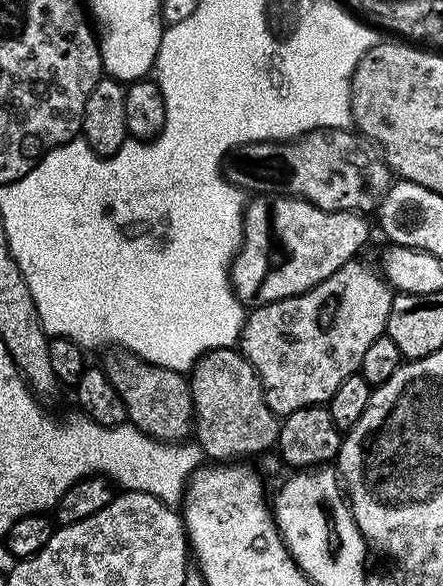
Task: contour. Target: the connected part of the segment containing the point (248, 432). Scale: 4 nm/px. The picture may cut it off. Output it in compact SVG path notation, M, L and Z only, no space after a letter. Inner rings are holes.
M236 348L207 351L193 362L187 380L195 414L195 441L210 462L233 463L238 459L253 459L249 457L276 446L281 421L271 407L267 407L255 367L251 367L248 359Z

